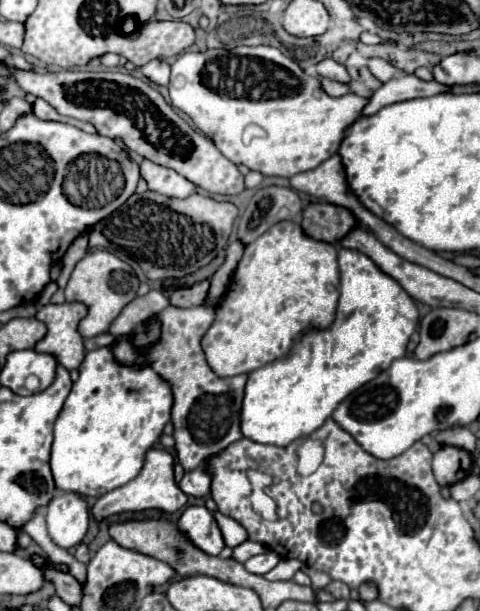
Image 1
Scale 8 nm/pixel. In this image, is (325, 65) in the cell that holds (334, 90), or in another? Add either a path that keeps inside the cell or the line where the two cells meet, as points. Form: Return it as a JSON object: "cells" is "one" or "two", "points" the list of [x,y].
{"cells":"two","points":[[320,78],[329,78],[330,80],[341,82],[341,85],[352,85]]}

